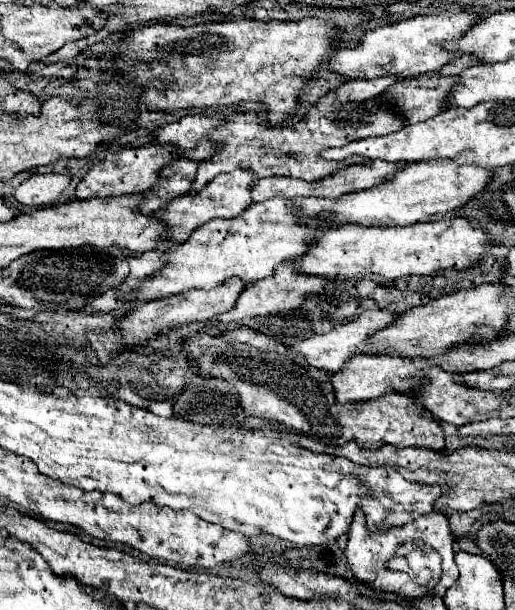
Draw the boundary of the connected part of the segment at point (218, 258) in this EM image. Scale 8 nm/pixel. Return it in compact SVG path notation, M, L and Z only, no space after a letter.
M275 197L247 207L239 217L211 219L209 223L199 225L185 243L175 247L165 265L133 291L131 301L157 301L185 293L187 289L213 289L233 277L243 283L253 283L273 275L273 269L279 263L301 257L311 237L317 237L321 229L317 221L299 221L285 205L287 199Z

